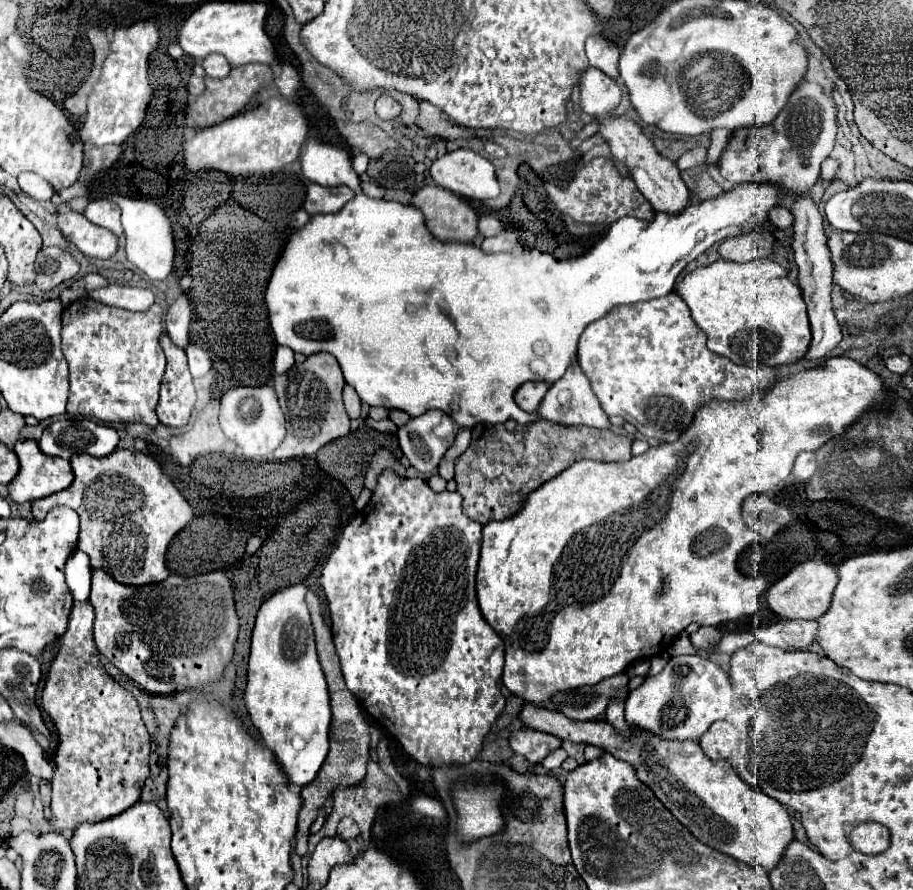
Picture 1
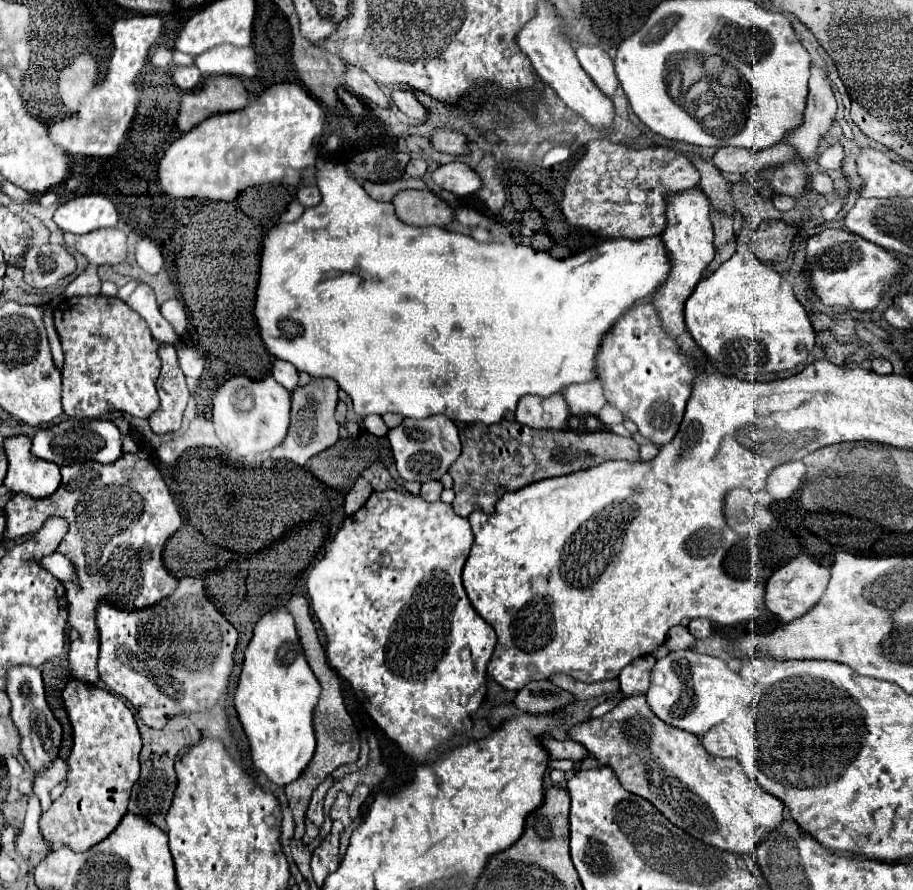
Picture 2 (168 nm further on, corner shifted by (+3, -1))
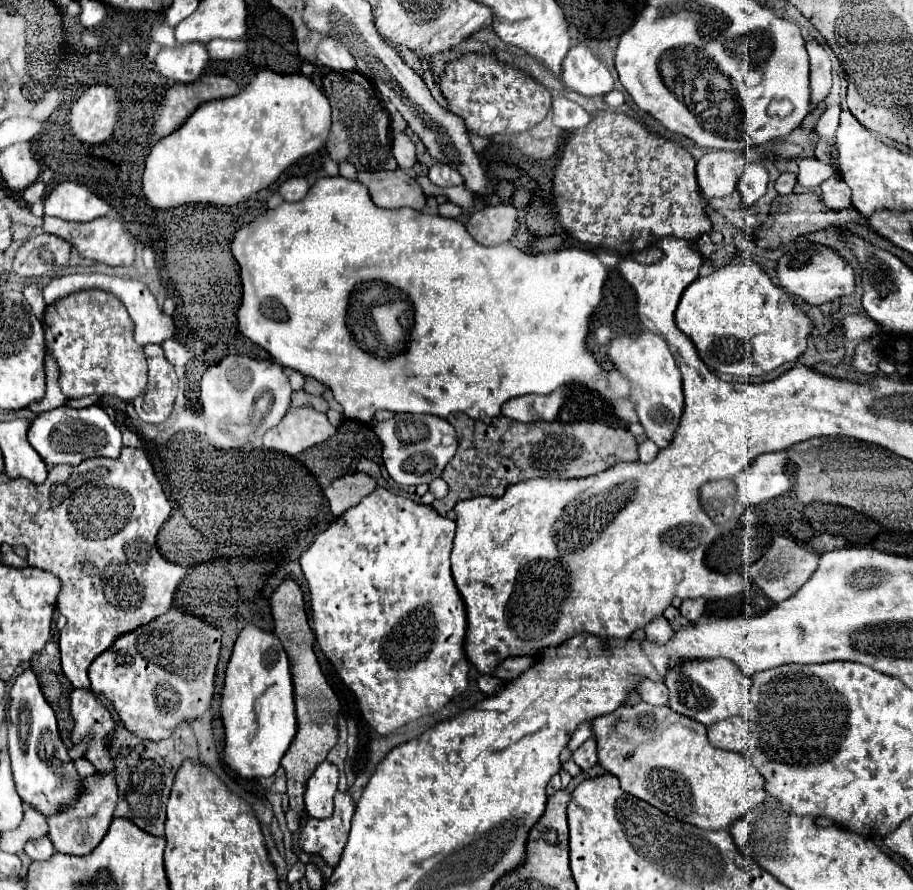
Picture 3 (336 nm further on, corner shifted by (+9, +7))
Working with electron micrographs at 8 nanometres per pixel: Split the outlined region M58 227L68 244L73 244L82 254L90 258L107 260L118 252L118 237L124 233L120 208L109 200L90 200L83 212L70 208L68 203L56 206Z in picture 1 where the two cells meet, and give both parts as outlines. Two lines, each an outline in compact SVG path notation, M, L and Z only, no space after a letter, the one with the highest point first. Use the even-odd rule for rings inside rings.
M90 200L82 213L88 221L98 227L109 229L118 236L124 233L120 208L109 200Z
M68 203L56 206L58 227L68 244L90 258L107 260L118 252L118 235L88 221Z

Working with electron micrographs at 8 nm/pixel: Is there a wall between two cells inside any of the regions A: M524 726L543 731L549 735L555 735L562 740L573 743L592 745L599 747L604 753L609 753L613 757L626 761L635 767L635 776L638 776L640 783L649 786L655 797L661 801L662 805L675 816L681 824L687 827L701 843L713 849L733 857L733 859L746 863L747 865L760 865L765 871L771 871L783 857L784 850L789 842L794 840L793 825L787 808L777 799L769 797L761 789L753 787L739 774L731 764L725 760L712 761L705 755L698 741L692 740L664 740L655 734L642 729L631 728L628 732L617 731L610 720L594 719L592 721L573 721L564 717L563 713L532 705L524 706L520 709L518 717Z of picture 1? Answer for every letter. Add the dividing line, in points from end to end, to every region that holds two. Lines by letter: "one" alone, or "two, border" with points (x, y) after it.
A: one

